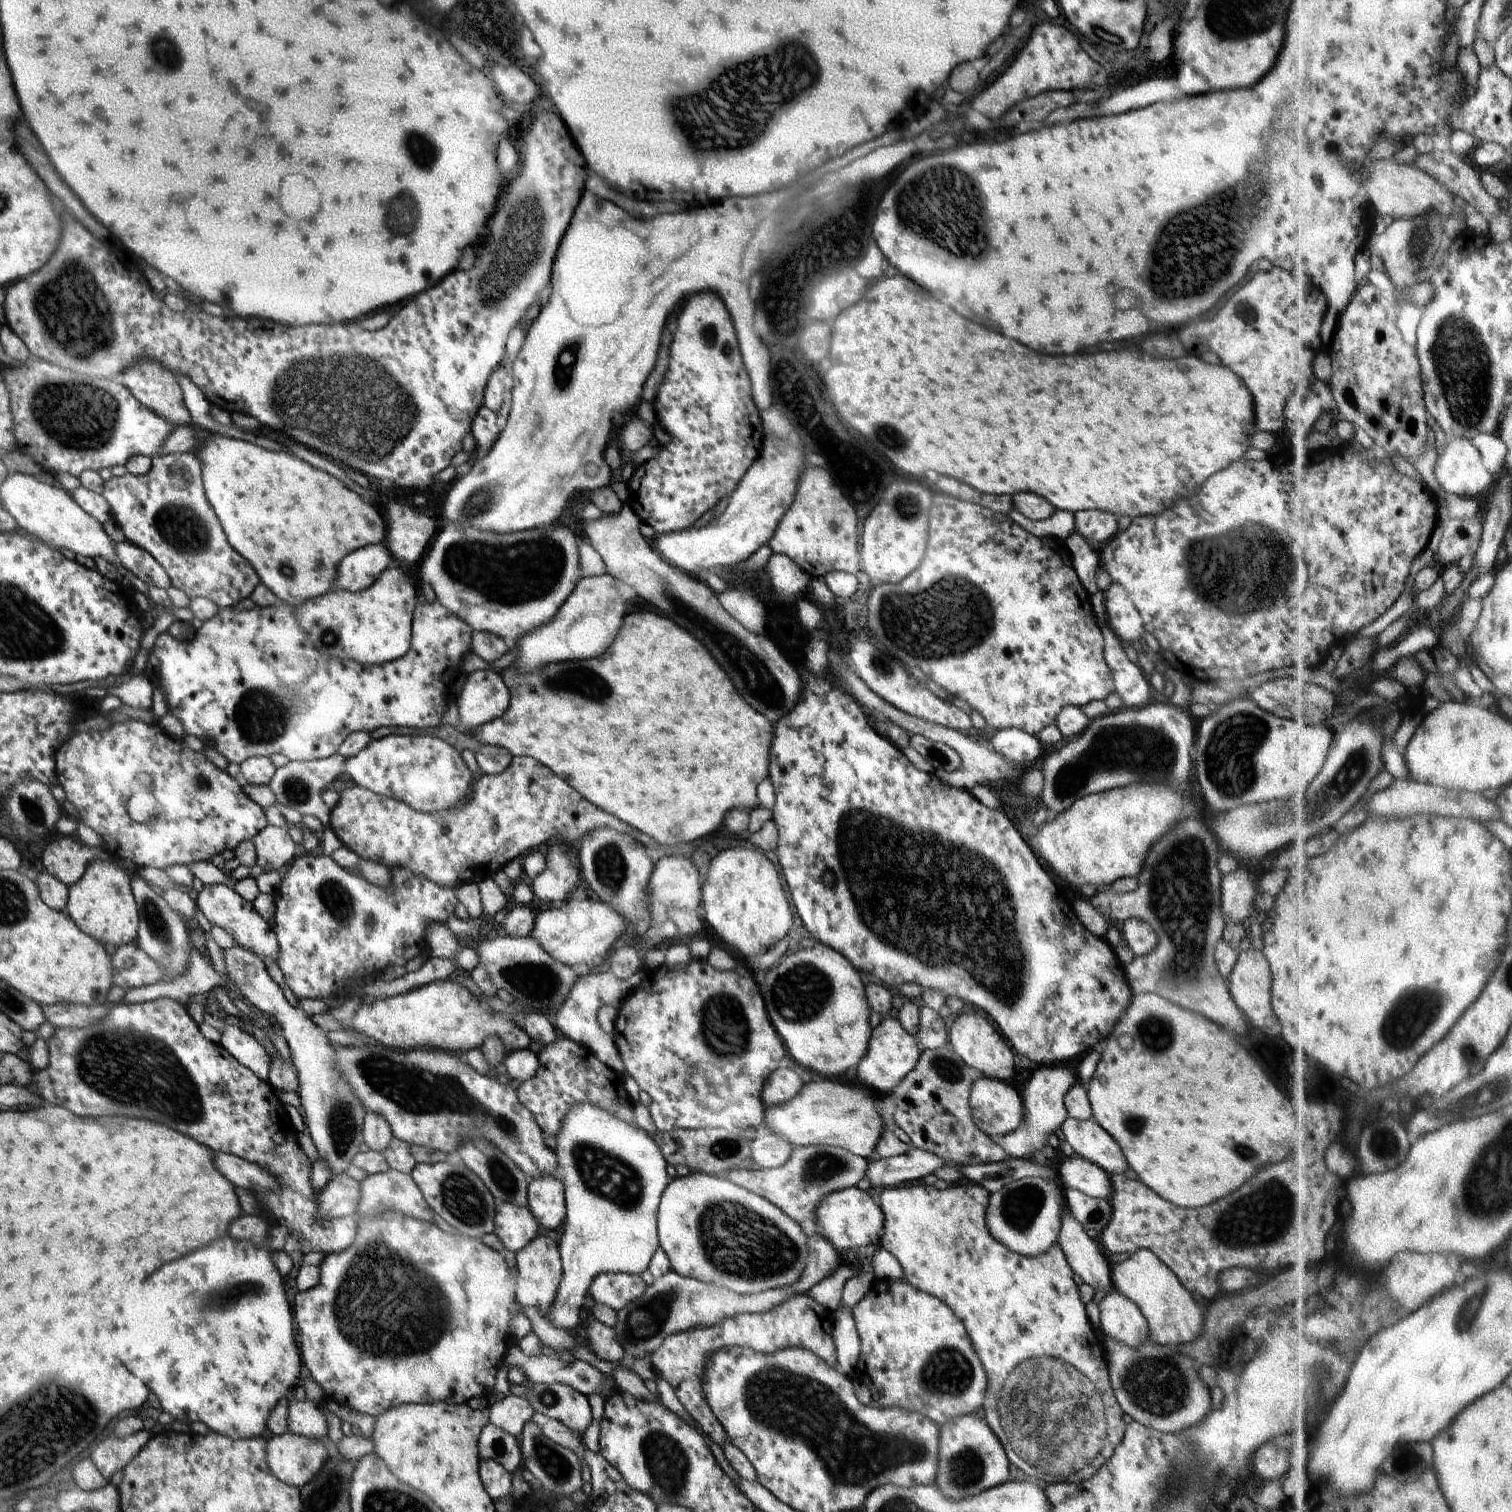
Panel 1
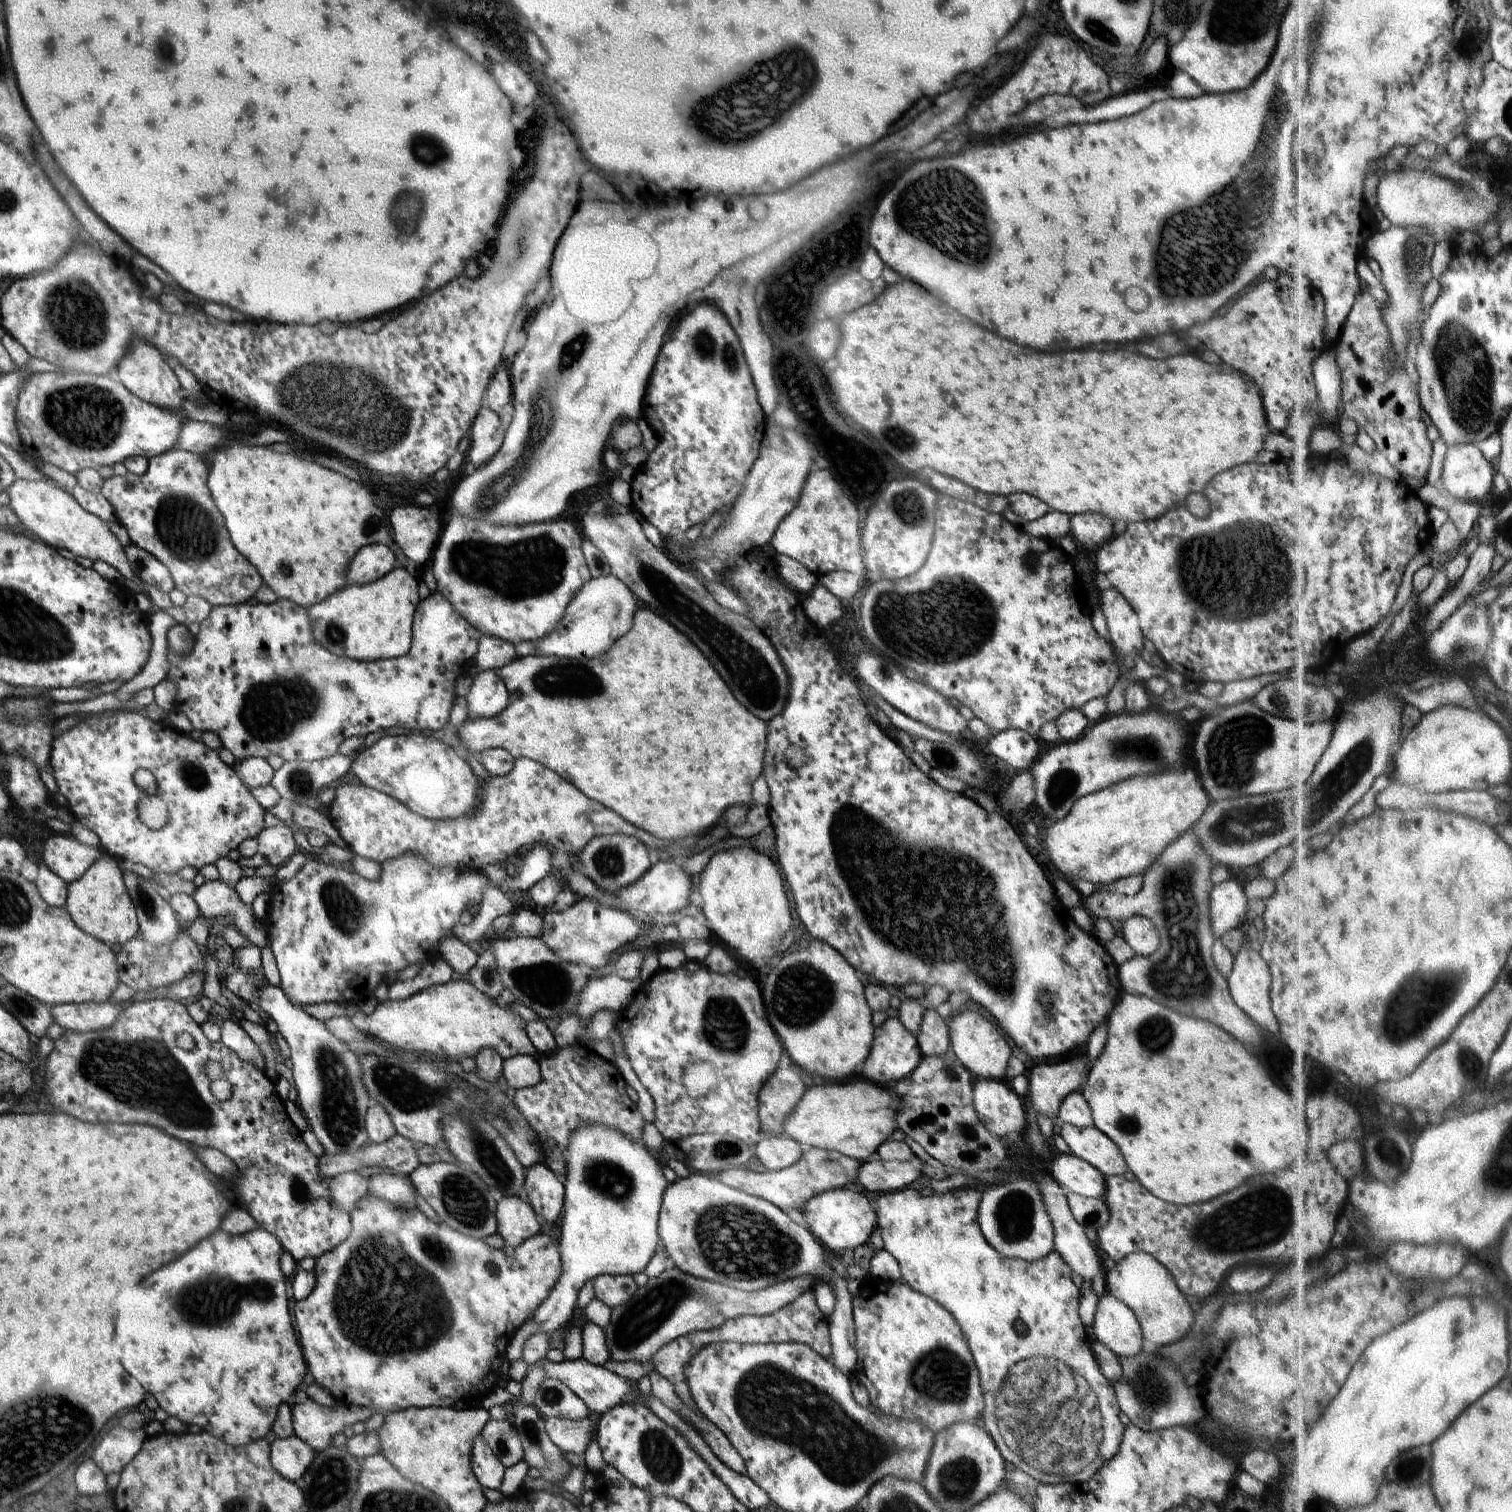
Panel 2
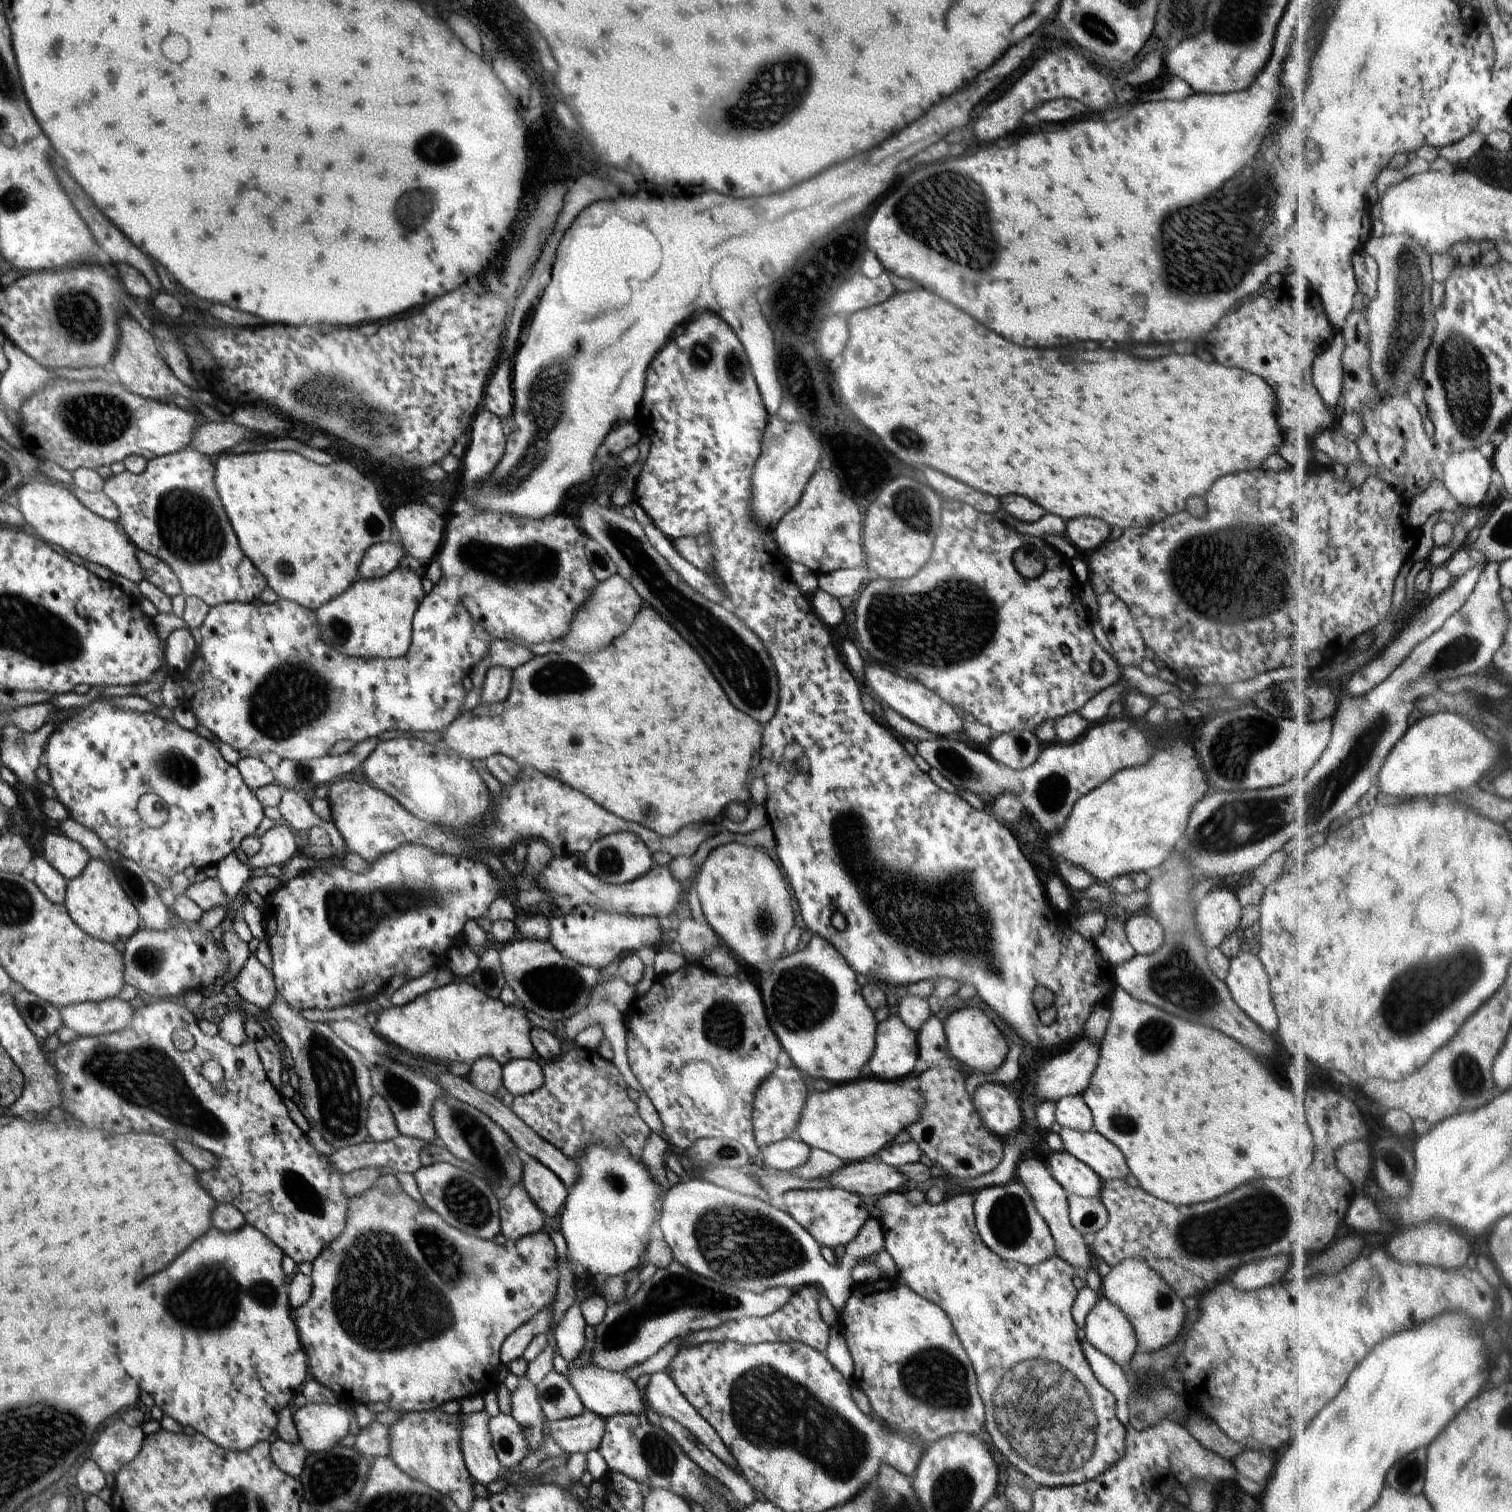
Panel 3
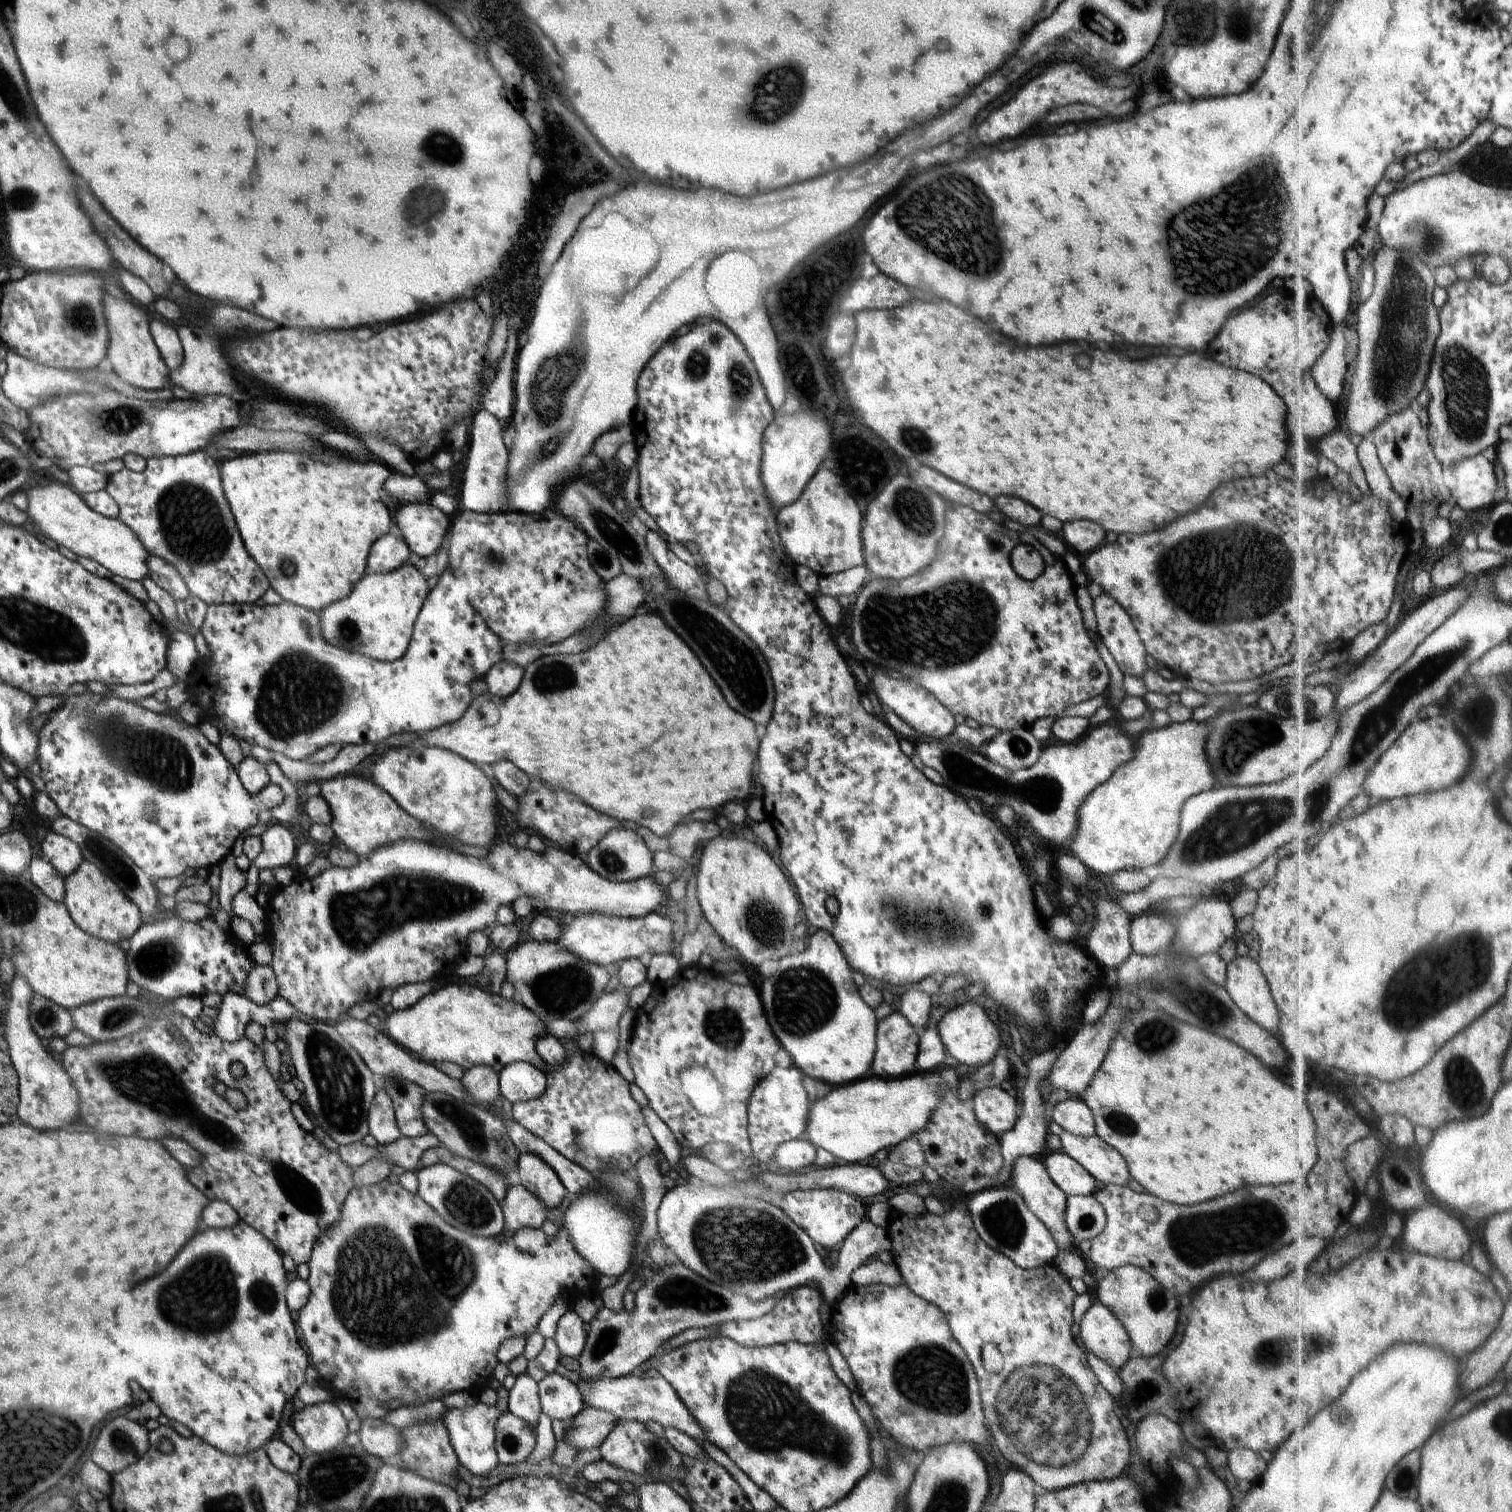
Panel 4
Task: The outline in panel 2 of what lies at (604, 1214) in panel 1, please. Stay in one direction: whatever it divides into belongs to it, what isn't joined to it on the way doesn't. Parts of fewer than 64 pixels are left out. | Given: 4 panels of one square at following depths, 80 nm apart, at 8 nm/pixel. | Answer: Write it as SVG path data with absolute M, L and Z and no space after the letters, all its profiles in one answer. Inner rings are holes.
M583 1123L569 1138L567 1149L563 1152L567 1163L565 1202L563 1219L560 1226L558 1244L561 1266L564 1273L559 1276L553 1289L535 1310L533 1315L519 1327L512 1338L506 1342L505 1359L522 1359L522 1349L526 1340L534 1334L548 1335L558 1328L565 1328L574 1320L575 1303L582 1285L599 1275L631 1275L644 1272L646 1265L660 1246L661 1238L657 1233L657 1220L663 1201L666 1179L662 1174L663 1166L656 1154L648 1151L644 1144L639 1145L627 1139L621 1132L606 1125Z

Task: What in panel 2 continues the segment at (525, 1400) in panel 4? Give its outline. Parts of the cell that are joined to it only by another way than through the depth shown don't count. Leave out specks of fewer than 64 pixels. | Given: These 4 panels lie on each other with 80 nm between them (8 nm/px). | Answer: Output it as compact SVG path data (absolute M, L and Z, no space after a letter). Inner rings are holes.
M513 1396L509 1402L513 1405L514 1412L511 1422L515 1425L523 1446L523 1460L529 1467L540 1470L541 1476L548 1482L560 1484L572 1465L548 1436L544 1416L540 1415L536 1405L523 1403L520 1397Z

